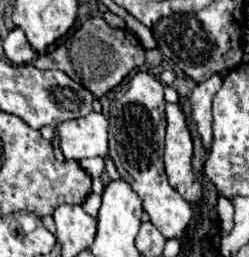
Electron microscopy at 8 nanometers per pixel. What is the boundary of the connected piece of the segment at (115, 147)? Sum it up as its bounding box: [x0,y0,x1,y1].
[110,71,192,237]

